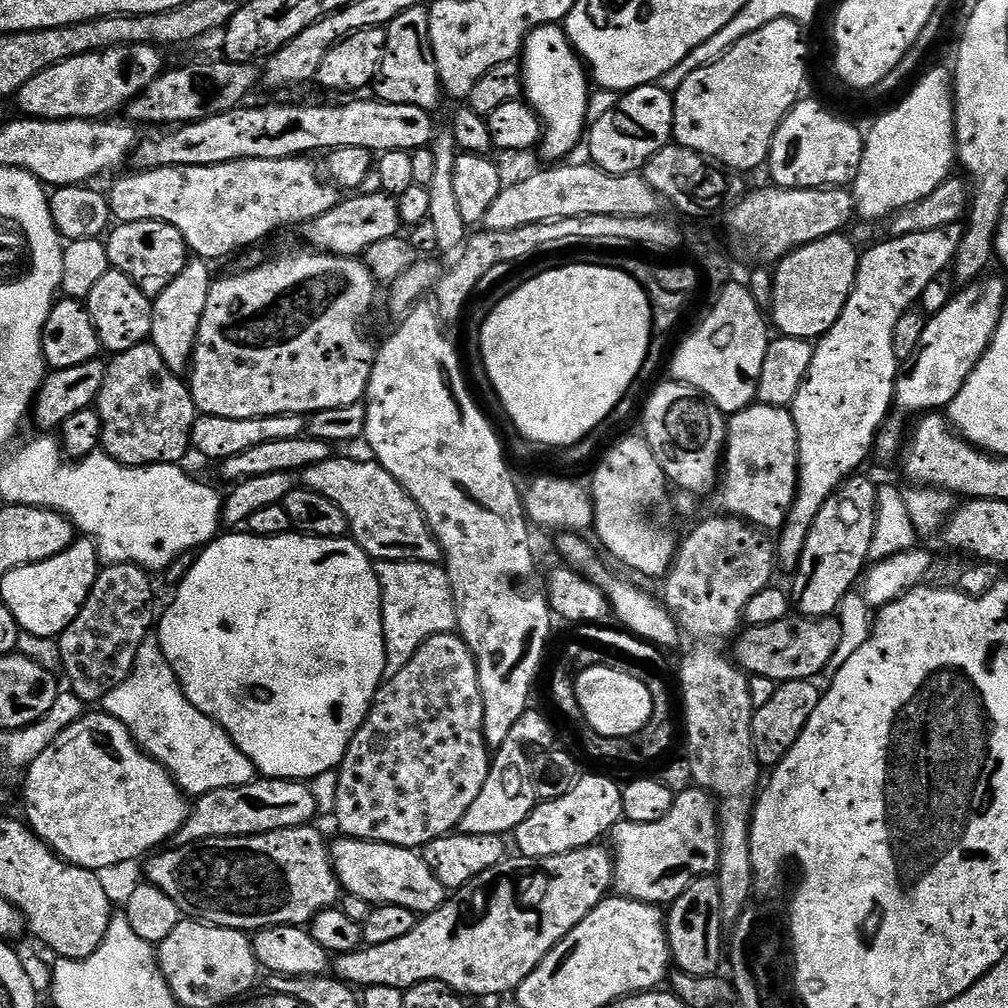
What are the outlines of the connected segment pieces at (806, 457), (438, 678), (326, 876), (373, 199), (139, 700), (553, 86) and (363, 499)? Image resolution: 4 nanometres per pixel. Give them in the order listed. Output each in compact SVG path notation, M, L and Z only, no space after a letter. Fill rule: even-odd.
M951 224L942 230L926 230L922 234L906 234L902 238L873 243L860 257L856 284L850 298L834 326L821 336L812 350L810 370L790 405L796 431L796 497L788 510L783 528L779 529L778 564L781 569L794 570L802 558L806 538L822 502L849 476L857 475L873 455L876 433L885 427L888 407L891 409L896 394L898 362L894 358L894 326L907 308L919 301L923 290L932 279L951 269L964 229Z
M445 634L431 636L429 640L425 640L423 644L419 645L415 651L416 653L396 673L393 671L381 683L380 689L372 699L372 708L368 711L364 725L354 734L354 738L344 755L344 761L340 763L340 767L335 773L335 776L337 775L336 824L344 831L341 833L345 837L353 840L373 840L379 844L420 850L432 840L449 835L459 825L460 819L470 806L470 802L474 802L474 798L478 798L478 790L482 790L482 786L488 777L490 749L488 743L484 740L484 703L480 693L480 679L476 673L476 660L472 657L471 650L464 645L459 635Z
M316 826L274 830L262 836L227 836L187 843L181 848L168 846L149 855L146 880L162 890L189 920L203 920L206 924L236 928L249 934L261 928L308 926L319 912L333 907L342 895L340 879L332 868L329 841L324 841Z
M379 190L367 192L337 199L336 205L326 210L326 214L303 224L302 232L315 251L328 252L331 256L360 258L370 246L386 242L386 238L394 238L401 231L399 207L395 199ZM364 194L365 196L360 196Z
M150 634L142 642L134 670L126 678L126 682L122 682L117 688L110 690L110 694L106 694L102 708L109 716L125 724L136 743L162 767L168 769L180 791L189 797L199 798L214 790L251 784L257 779L258 773L252 759L232 741L227 730L206 714L202 714L202 710L198 710L188 701L155 635Z
M547 24L545 28L536 28L528 35L522 49L522 92L526 103L540 118L542 135L538 152L548 159L545 161L563 161L571 157L568 155L575 150L579 140L581 143L590 120L588 84L590 76L586 65L576 55L576 49L569 43L563 27Z
M333 458L305 468L302 479L303 487L322 494L322 498L330 498L330 502L334 502L334 506L338 506L342 514L346 514L351 539L355 540L373 561L418 560L421 564L431 564L434 558L441 555L440 545L437 544L436 537L429 532L428 523L424 521L419 506L409 498L408 491L379 464Z

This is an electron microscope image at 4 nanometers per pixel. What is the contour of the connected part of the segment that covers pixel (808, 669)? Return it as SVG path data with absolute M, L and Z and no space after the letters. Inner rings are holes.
M792 614L766 626L748 626L735 637L737 665L749 677L761 676L777 682L785 680L815 681L816 675L834 658L840 638L840 621L836 618L801 618Z

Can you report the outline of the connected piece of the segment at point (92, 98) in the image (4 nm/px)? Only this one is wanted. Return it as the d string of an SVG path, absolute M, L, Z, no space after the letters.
M131 44L129 48L107 48L101 52L82 54L78 58L70 58L58 66L50 66L50 70L42 70L22 90L18 90L14 97L14 103L21 108L25 117L34 120L99 120L108 118L111 112L123 109L150 82L154 82L165 71L165 53L155 48L152 44Z

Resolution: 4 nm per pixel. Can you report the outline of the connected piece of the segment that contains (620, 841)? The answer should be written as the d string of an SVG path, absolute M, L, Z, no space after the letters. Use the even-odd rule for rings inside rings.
M695 786L688 787L684 792L675 793L668 811L654 822L634 824L630 820L621 819L620 823L612 828L611 840L611 847L614 849L615 891L629 900L637 900L643 904L671 905L694 880L711 877L720 866L718 808L709 793Z

